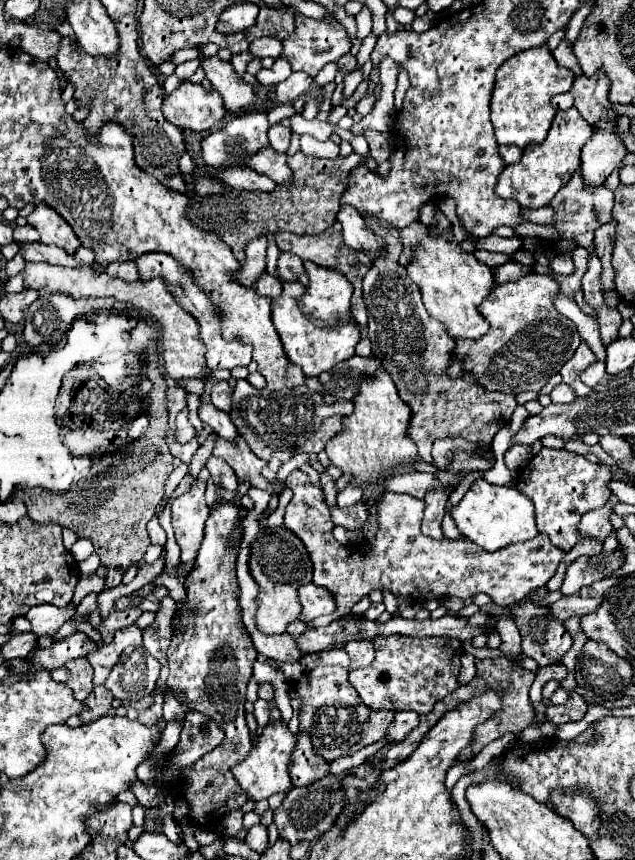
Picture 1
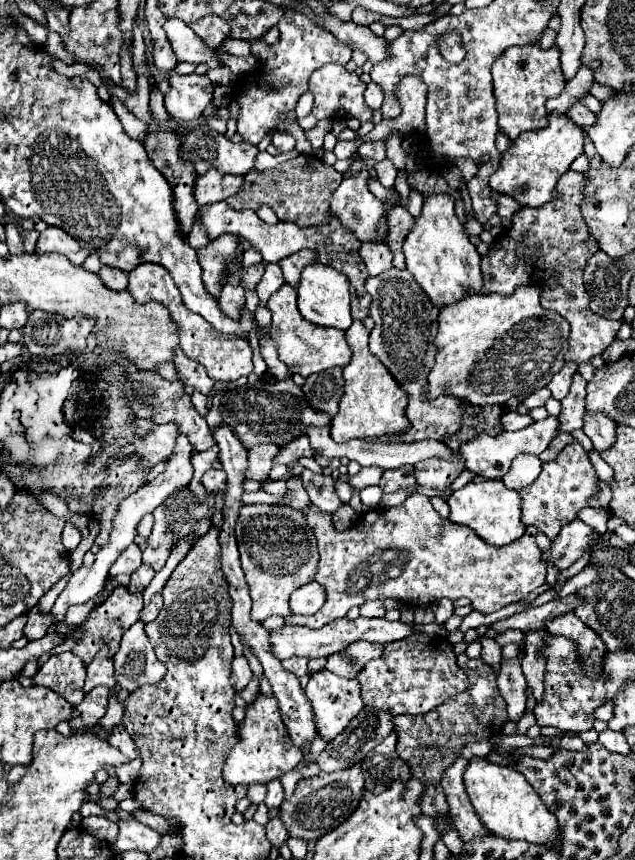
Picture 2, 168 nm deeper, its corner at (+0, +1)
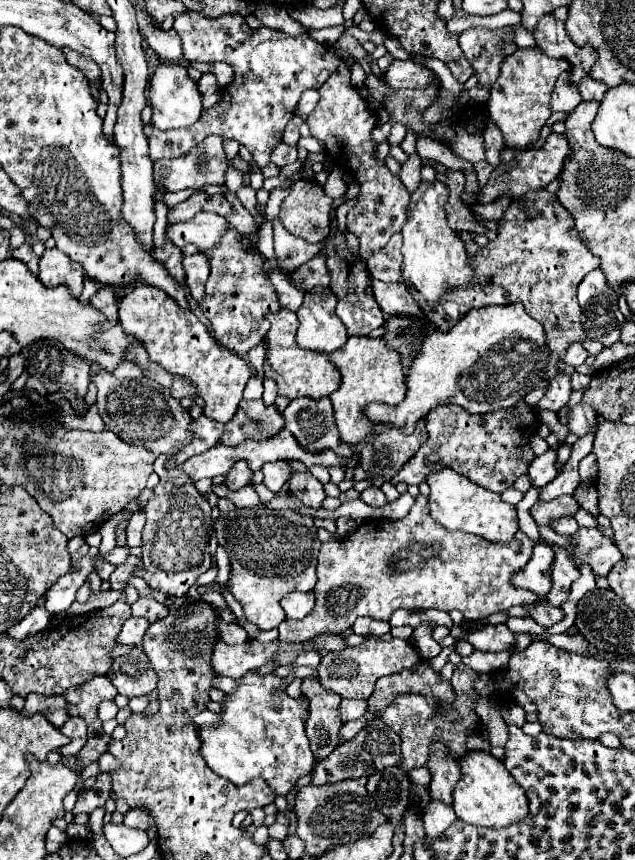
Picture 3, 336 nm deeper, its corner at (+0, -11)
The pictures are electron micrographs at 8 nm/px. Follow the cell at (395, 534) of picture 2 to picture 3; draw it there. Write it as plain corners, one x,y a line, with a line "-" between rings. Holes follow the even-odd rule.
418,495
414,507
404,519
398,521
368,521
356,529
356,533
350,535
350,539
336,539
322,543
320,555
318,555
318,583
316,583
316,605
312,613
302,620
286,618
278,631
278,639
284,643
302,643
310,637
330,633
338,635
352,627
356,617
372,617
380,621
388,621
394,611
398,609
410,609
410,611
426,611
426,609
438,609
438,611
452,611
458,609
464,613
468,621
484,619
492,613
506,611
514,605
528,605
534,603
538,597
532,591
516,589
510,585
510,577
514,571
524,567
528,559
532,557
534,543
530,537
522,531
512,539
512,543
488,543
488,539
480,539
478,535
462,533
462,531
448,531
440,527
430,517
428,511
428,497

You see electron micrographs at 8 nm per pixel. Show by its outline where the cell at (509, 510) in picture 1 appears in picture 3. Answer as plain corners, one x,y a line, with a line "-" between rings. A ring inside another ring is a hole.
442,467
440,471
432,471
426,477
430,485
430,515
444,525
446,529
456,529
464,533
472,533
484,537
494,543
508,543
514,539
518,531
516,509
500,499
500,493
484,489
472,483
468,477
456,473
450,467

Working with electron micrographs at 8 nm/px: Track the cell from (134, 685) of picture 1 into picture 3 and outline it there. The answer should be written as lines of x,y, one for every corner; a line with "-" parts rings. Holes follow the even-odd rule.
140,647
132,649
124,657
114,659
108,671
108,677
112,685
118,689
118,693
130,699
154,691
158,683
158,677
150,665
150,659
144,655

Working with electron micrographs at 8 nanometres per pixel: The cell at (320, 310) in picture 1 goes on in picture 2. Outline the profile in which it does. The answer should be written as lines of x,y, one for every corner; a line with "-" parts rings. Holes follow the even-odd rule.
310,263
302,271
302,279
298,285
298,309
304,319
308,319
314,325
320,327
336,327
346,331
352,325
352,315
350,315
350,283
348,277
328,265
320,263

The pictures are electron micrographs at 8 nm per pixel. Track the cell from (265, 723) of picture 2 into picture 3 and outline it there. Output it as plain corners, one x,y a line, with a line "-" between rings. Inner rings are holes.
252,671
236,683
236,691
222,699
220,723
198,727
198,735
202,739
200,753
216,775
232,781
234,785
246,785
250,779
262,777
276,795
286,795
294,783
314,767
314,755
304,733
308,697
290,697
282,689
284,679
274,673
258,675

